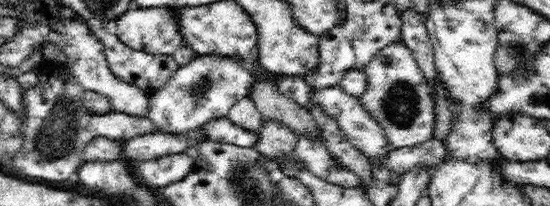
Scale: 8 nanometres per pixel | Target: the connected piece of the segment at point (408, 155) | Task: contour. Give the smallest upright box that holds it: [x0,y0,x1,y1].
[378,137,448,175]

